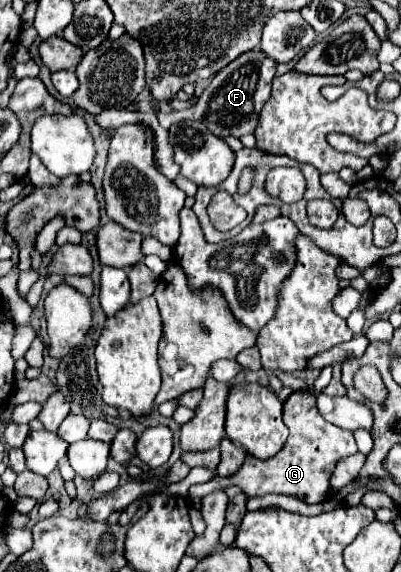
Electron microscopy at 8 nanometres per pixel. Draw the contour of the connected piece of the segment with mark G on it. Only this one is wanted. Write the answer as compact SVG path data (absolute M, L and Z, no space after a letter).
M295 391L293 395L289 395L289 399L283 403L283 423L289 429L289 439L275 457L261 461L247 455L243 467L235 475L215 477L203 485L191 485L189 497L205 497L207 493L211 493L211 489L215 491L229 485L239 485L247 497L277 493L277 495L293 495L305 503L325 501L331 489L329 479L333 475L337 461L357 453L357 443L353 435L345 429L329 425L329 421L321 417L317 409L317 397L309 391Z

